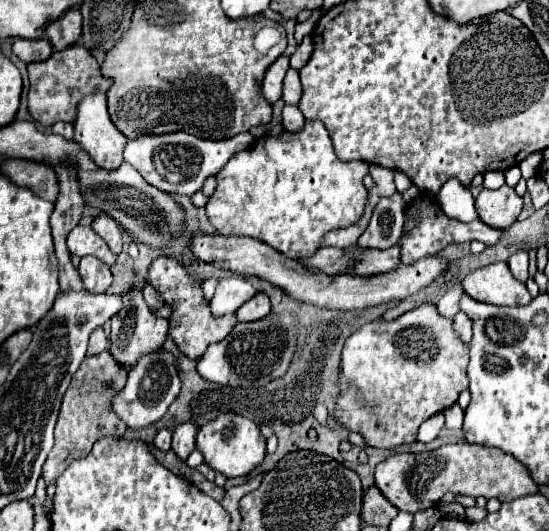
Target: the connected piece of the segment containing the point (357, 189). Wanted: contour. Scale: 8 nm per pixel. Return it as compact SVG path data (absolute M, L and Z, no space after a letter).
M306 121L296 133L282 131L280 135L258 137L248 149L236 153L216 175L218 187L206 205L206 215L216 233L248 235L264 241L286 257L302 261L306 255L314 255L314 251L320 249L320 241L326 233L352 227L362 219L368 203L368 189L364 187L368 167L370 165L362 161L344 163L338 159L326 127L322 127L322 123Z

